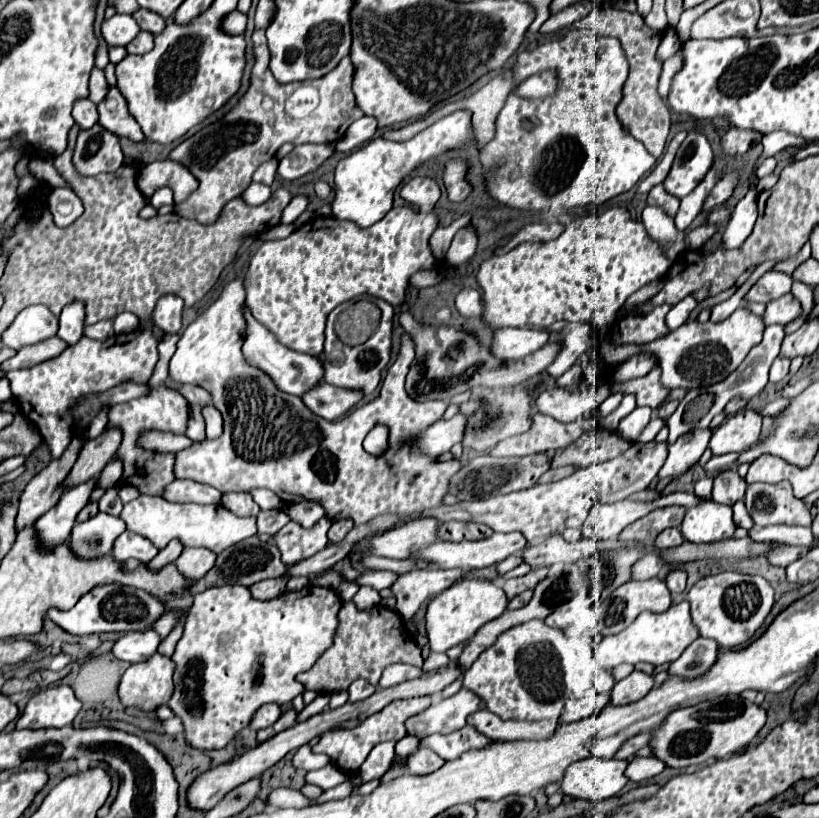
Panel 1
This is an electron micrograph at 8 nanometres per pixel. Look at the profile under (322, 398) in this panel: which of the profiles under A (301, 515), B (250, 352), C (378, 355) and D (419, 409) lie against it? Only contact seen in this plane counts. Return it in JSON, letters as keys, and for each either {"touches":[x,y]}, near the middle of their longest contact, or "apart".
{"A":"apart","B":{"touches":[308,389]},"C":{"touches":[345,388]},"D":{"touches":[322,416]}}

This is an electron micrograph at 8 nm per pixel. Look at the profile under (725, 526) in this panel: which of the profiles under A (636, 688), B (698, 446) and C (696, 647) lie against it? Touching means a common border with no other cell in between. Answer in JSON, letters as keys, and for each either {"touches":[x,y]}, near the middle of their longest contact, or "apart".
{"A":"apart","B":"apart","C":"apart"}

